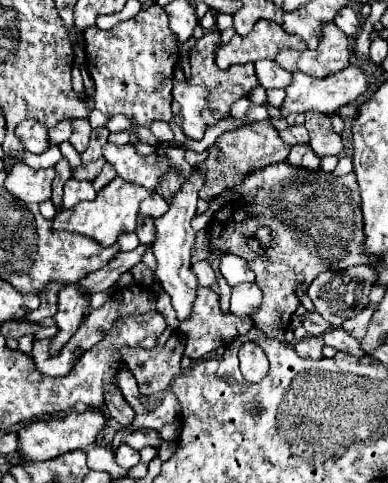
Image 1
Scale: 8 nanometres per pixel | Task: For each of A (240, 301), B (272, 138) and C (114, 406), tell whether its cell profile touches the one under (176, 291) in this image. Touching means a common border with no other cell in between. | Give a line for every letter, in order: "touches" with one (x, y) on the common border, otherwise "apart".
A: apart
B: touches (204, 181)
C: apart

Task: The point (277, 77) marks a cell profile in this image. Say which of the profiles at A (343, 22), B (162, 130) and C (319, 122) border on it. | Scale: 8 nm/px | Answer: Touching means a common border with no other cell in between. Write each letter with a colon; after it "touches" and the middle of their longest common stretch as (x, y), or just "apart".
A: apart
B: apart
C: apart

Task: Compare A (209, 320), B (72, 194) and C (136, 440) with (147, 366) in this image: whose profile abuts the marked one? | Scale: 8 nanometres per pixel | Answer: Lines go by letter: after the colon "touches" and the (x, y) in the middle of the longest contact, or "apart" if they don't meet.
A: touches (183, 341)
B: apart
C: apart

